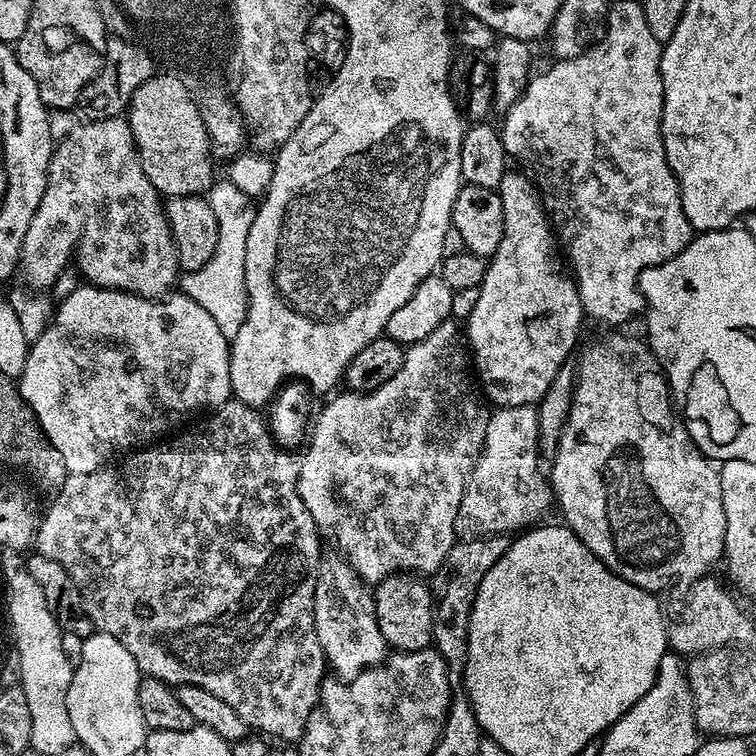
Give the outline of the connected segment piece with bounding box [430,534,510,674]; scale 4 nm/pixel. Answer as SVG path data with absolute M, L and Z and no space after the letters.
M507 535L499 536L473 536L461 539L452 545L450 554L440 564L440 569L431 573L430 587L432 590L432 643L438 654L448 664L449 673L463 673L464 663L468 657L468 635L470 634L470 610L474 606L474 598L478 594L478 586L482 586L482 578L486 578L486 573L502 554L506 554L510 540Z

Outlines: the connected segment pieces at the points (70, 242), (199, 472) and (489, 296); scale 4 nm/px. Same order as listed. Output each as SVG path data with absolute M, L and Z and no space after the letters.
M110 116L107 118L96 118L93 124L84 124L77 132L72 132L68 136L68 141L64 145L57 147L52 153L52 161L48 167L48 181L46 190L42 196L42 202L34 218L30 222L30 230L26 232L26 238L22 242L20 251L19 267L24 268L24 276L29 280L31 287L36 290L48 290L52 283L64 272L64 267L68 264L68 259L76 252L76 260L80 263L80 272L85 276L89 285L98 288L117 288L119 292L133 292L136 296L145 296L147 300L161 299L177 287L178 277L182 269L179 264L179 254L176 250L176 242L172 236L171 226L168 225L168 218L165 212L165 205L162 203L162 197L156 188L146 178L146 170L142 170L140 155L136 149L136 142L132 137L132 131L128 125L127 119L120 116Z
M233 398L215 409L205 424L173 440L165 439L155 446L133 451L127 458L116 462L121 464L113 463L86 474L68 475L62 490L55 493L53 500L56 501L52 509L43 513L34 548L39 555L54 558L58 566L68 571L70 578L74 578L74 582L84 591L84 599L89 603L88 612L97 629L113 635L122 646L126 646L145 677L163 680L173 686L193 684L202 690L210 690L210 694L222 698L226 706L238 713L238 718L246 721L249 729L269 737L299 741L304 735L310 714L320 700L320 688L326 679L324 651L314 630L314 594L320 577L322 532L317 528L310 510L306 510L298 492L299 459L295 455L292 457L293 453L287 447L277 443L269 421L260 415L261 409L251 408Z
M509 170L504 173L498 191L502 198L504 219L502 242L488 260L484 281L479 286L478 303L467 318L466 344L474 361L479 387L493 405L502 408L527 404L536 406L546 390L550 390L550 382L554 382L558 370L569 363L568 355L580 332L580 320L585 319L584 307L580 305L576 281L566 271L557 233L549 221L548 213L544 211L542 197L532 177L523 170Z

